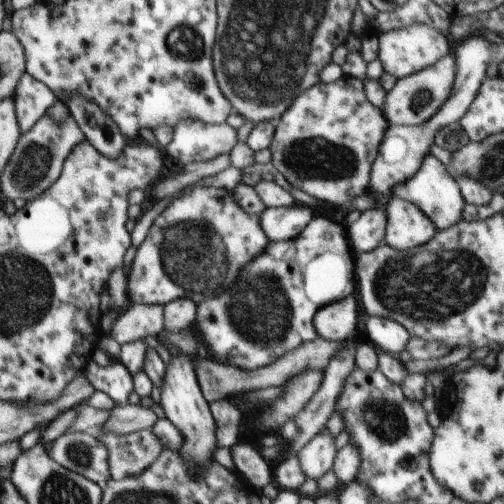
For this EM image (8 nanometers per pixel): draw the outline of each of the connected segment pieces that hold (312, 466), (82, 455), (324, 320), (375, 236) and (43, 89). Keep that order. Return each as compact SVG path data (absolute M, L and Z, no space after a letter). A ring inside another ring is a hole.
M320 431L298 454L305 478L318 480L333 467L337 455L335 438L328 431Z
M91 431L64 433L53 440L54 447L49 457L68 470L77 472L104 489L111 478L108 464L108 449Z
M353 295L319 308L313 318L316 332L322 338L331 341L357 340L359 334L356 324L358 324L358 304Z
M374 208L362 211L360 218L346 228L353 252L370 252L384 244L386 229L386 210Z
M25 72L17 82L14 100L17 121L21 132L25 133L47 114L57 96L46 84Z

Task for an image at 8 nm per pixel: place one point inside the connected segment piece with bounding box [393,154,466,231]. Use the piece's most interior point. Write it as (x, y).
(433, 189)

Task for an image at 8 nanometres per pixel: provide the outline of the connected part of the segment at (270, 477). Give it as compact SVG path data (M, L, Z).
M237 441L231 446L231 453L238 472L250 482L252 489L262 490L263 486L274 482L274 470L258 451L257 444Z

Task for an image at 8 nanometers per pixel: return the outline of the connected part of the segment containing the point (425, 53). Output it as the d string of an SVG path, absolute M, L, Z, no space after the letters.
M414 23L409 27L392 29L378 35L379 59L383 70L397 79L420 72L450 53L450 44L444 33L425 24Z

